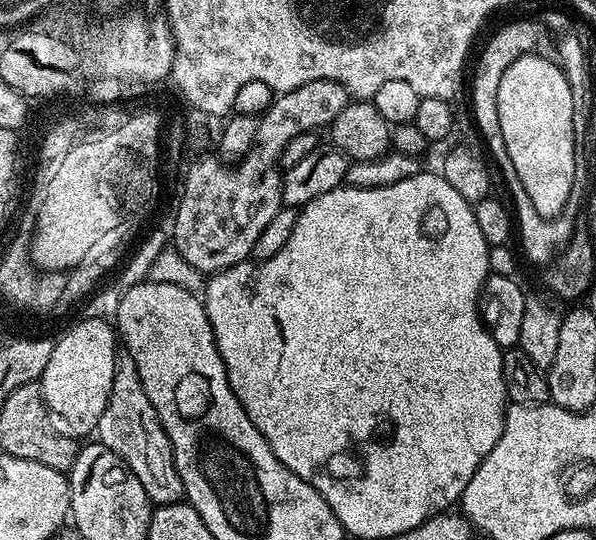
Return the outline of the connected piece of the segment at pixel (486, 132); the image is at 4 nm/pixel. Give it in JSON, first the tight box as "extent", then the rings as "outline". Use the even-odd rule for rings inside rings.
{"extent":[468,17,556,201],"outline":[[[522,17],[519,19],[519,21],[510,21],[507,23],[507,25],[500,26],[499,29],[496,30],[495,33],[491,35],[490,42],[488,42],[487,45],[483,47],[482,54],[480,54],[478,57],[478,66],[476,66],[474,69],[474,78],[472,78],[471,81],[469,78],[469,81],[468,81],[468,89],[470,85],[470,109],[472,112],[474,112],[474,125],[476,128],[478,128],[479,135],[482,136],[484,140],[486,140],[486,145],[488,148],[490,148],[490,153],[491,153],[491,154],[489,153],[489,156],[492,158],[492,161],[493,161],[492,156],[494,156],[495,162],[493,161],[493,164],[496,166],[496,169],[497,169],[496,164],[498,164],[498,169],[500,172],[502,172],[503,179],[506,180],[505,188],[508,190],[508,193],[518,193],[517,201],[526,201],[526,196],[528,195],[528,191],[524,191],[524,187],[520,183],[520,175],[516,175],[516,167],[515,165],[513,165],[511,157],[508,156],[508,147],[504,147],[504,139],[500,135],[500,119],[498,118],[498,108],[496,107],[496,95],[500,91],[500,78],[504,76],[504,71],[508,71],[508,67],[512,67],[512,63],[516,63],[516,59],[520,59],[520,55],[532,55],[533,53],[535,53],[536,55],[540,55],[541,57],[553,58],[555,56],[556,52],[555,52],[554,39],[551,37],[551,33],[549,32],[549,30],[546,29],[545,24],[543,24],[543,22],[538,19],[537,21],[533,21],[533,19],[530,17]]]}

